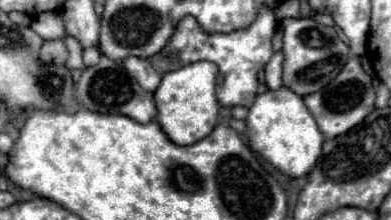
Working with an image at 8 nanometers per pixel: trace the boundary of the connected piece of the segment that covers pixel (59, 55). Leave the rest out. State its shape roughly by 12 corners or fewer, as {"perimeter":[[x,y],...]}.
{"perimeter":[[63,39],[47,41],[41,47],[43,63],[63,65],[67,49]]}

